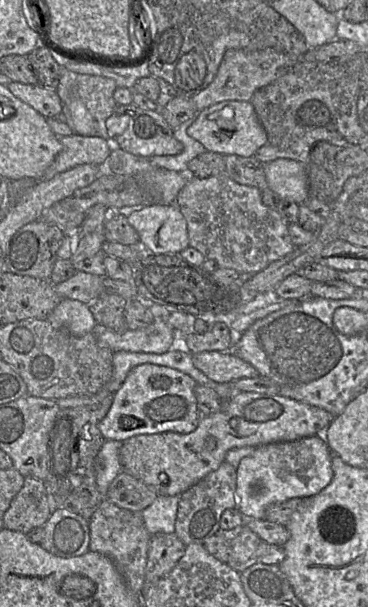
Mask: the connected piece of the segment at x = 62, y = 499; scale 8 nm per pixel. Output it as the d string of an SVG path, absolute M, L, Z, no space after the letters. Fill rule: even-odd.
M114 394L108 395L101 402L93 405L60 408L50 433L48 445L48 477L44 482L48 490L55 496L57 508L59 502L59 505L62 506L59 508L68 509L87 520L90 520L94 512L103 500L105 500L97 486L96 456L106 440L100 431L99 423L110 410L113 398Z

